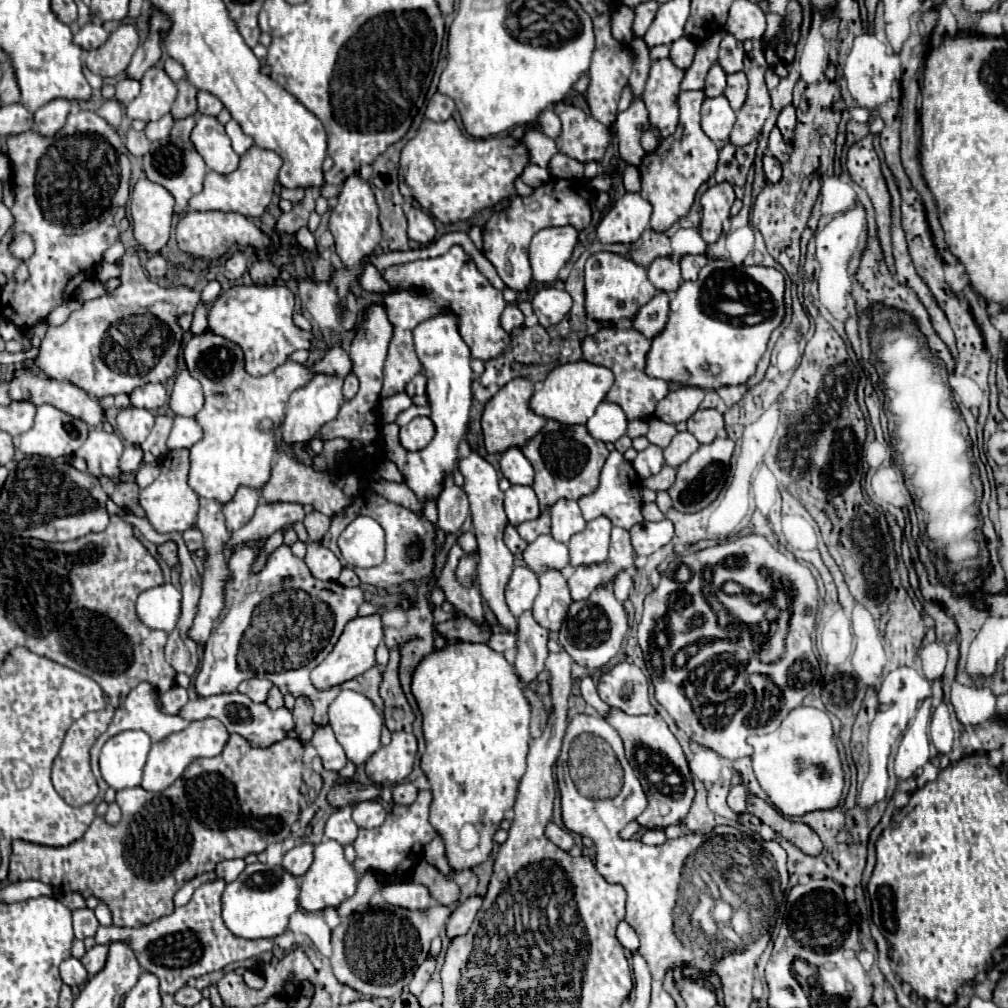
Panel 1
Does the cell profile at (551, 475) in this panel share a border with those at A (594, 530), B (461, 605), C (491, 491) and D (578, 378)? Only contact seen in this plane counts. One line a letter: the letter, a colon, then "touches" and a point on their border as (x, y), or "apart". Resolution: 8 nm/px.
A: apart
B: apart
C: apart
D: touches (565, 423)

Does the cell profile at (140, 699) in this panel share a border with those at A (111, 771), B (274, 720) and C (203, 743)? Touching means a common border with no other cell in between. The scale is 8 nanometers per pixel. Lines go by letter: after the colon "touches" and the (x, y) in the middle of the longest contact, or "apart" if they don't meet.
A: touches (126, 730)
B: touches (184, 717)
C: touches (171, 733)

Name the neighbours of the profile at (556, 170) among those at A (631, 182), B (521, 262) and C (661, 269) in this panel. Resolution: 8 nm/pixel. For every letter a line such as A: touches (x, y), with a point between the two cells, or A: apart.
A: apart
B: touches (567, 179)
C: apart

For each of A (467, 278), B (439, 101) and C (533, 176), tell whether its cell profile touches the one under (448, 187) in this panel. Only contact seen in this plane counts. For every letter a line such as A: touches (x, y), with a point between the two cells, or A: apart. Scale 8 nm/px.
A: apart
B: touches (439, 121)
C: touches (523, 169)

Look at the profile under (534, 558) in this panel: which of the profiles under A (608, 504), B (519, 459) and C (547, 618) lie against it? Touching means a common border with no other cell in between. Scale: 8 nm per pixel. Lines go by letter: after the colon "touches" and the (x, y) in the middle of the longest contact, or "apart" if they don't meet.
A: apart
B: apart
C: touches (550, 569)

